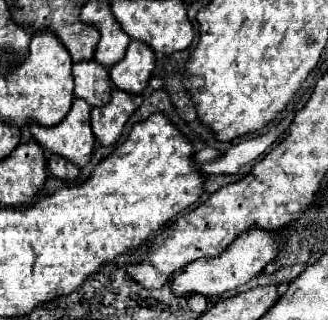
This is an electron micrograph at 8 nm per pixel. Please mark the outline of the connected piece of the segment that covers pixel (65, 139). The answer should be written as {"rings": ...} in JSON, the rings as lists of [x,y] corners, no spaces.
{"rings":[[[73,99],[71,111],[59,125],[55,125],[55,129],[39,129],[39,125],[29,125],[29,129],[45,151],[57,153],[77,167],[85,167],[95,147],[89,113],[91,107],[83,99]]]}

